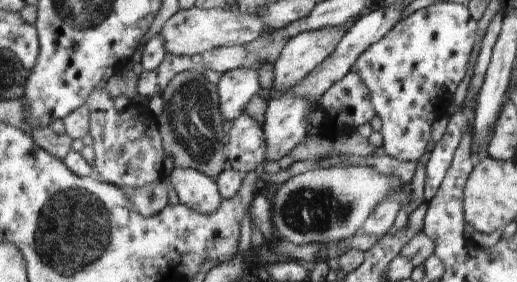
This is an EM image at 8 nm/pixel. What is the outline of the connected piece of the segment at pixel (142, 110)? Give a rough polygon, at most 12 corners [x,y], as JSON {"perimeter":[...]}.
{"perimeter":[[91,93],[94,169],[116,187],[165,177],[158,118]]}

